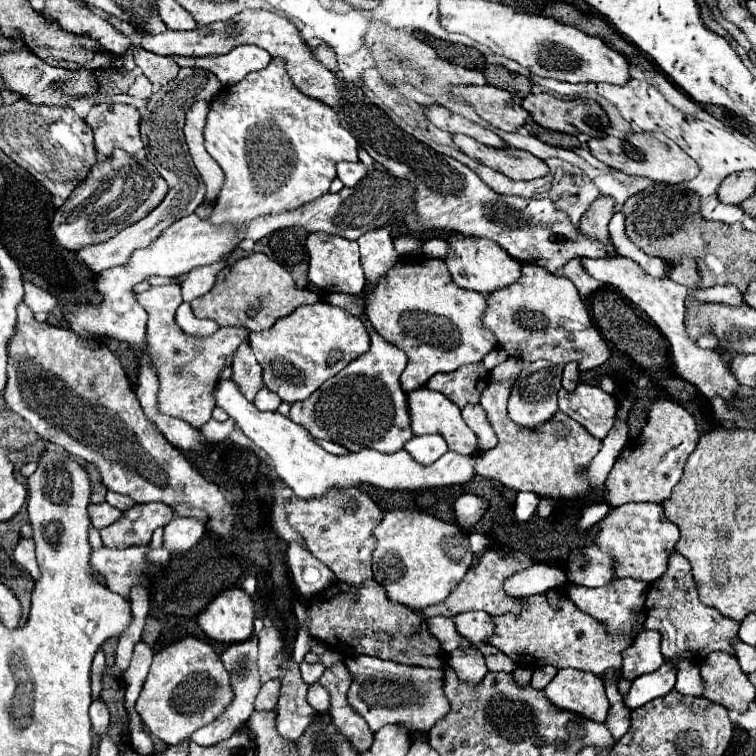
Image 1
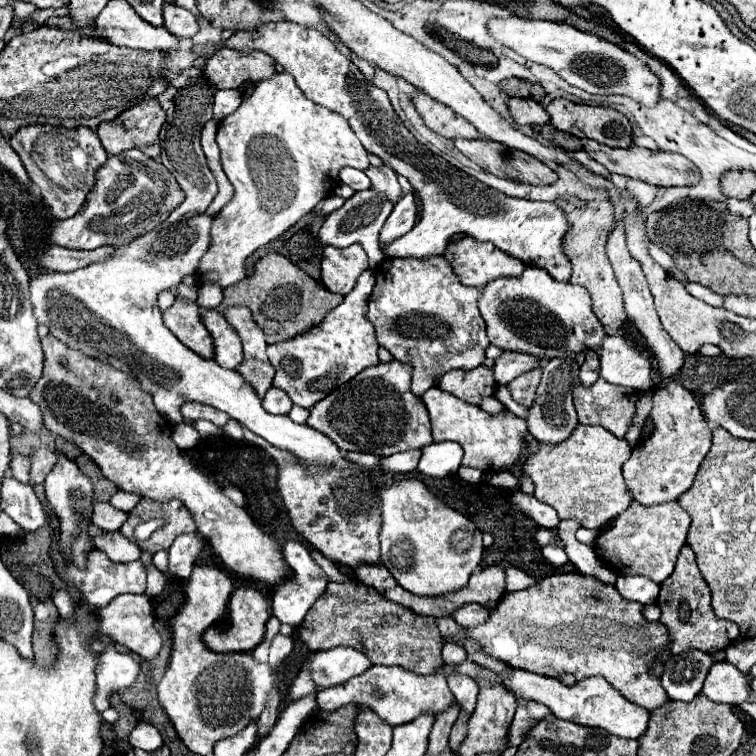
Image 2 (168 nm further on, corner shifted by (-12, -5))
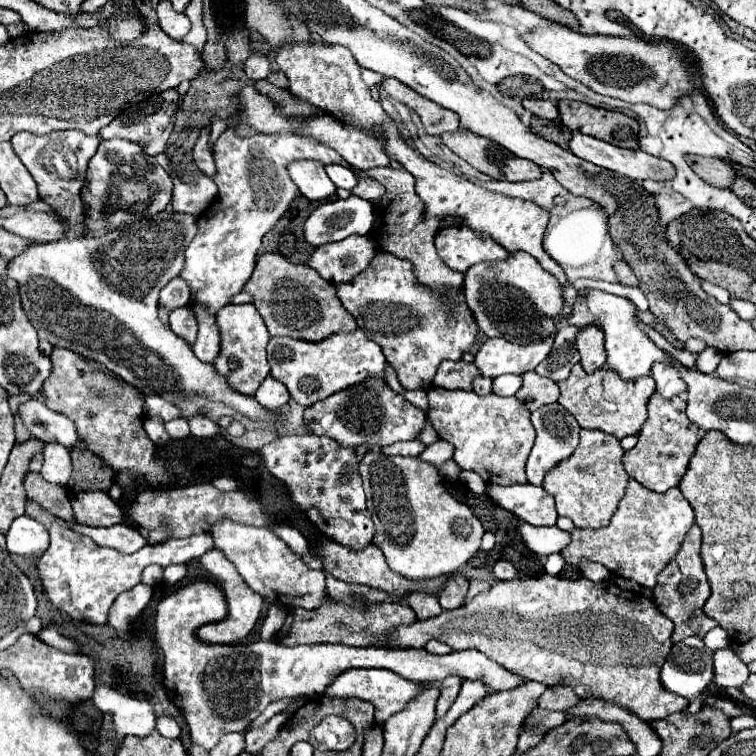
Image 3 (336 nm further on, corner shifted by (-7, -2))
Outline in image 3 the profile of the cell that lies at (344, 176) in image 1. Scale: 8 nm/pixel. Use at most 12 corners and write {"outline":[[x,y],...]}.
{"outline":[[327,165],[335,187],[353,189],[357,185],[353,169]]}

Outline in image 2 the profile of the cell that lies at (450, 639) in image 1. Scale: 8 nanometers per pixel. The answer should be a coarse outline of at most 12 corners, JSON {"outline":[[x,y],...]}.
{"outline":[[446,642],[442,658],[446,664],[462,664],[466,650],[456,642]]}

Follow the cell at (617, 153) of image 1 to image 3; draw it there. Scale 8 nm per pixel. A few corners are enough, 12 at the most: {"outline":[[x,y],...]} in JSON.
{"outline":[[573,133],[569,151],[633,181],[667,181],[675,167],[641,149]]}

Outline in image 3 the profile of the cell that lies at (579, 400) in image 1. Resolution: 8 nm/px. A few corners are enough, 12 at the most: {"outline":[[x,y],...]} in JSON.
{"outline":[[575,363],[559,403],[583,429],[639,433],[649,375],[621,381]]}

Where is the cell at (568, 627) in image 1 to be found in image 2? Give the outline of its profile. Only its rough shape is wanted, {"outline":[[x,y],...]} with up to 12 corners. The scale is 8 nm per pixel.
{"outline":[[574,572],[508,592],[468,628],[486,654],[550,678],[604,676],[668,700],[660,622]]}

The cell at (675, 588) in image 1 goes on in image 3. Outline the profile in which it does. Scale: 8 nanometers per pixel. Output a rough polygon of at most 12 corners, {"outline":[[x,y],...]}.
{"outline":[[695,523],[653,587],[673,643],[717,625]]}

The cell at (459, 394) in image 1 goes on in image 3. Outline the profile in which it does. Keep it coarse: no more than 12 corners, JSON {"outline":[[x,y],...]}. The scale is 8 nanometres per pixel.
{"outline":[[443,361],[435,387],[471,391],[479,369],[465,361]]}

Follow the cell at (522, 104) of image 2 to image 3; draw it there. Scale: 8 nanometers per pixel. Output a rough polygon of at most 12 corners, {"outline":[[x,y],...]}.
{"outline":[[525,99],[523,107],[543,119],[559,117],[557,101]]}

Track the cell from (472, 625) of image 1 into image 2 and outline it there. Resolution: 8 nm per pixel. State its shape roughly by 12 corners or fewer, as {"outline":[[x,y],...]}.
{"outline":[[466,604],[454,612],[462,628],[474,628],[488,620],[490,610]]}

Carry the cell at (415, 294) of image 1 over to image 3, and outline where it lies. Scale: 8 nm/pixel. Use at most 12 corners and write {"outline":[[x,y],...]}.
{"outline":[[379,251],[335,289],[405,389],[459,361],[479,327]]}

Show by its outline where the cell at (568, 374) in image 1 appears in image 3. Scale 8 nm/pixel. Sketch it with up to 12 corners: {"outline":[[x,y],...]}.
{"outline":[[597,327],[575,335],[581,365],[593,373],[605,365],[605,335]]}

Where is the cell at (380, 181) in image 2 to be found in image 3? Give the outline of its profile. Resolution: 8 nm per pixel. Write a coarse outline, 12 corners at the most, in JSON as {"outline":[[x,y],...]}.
{"outline":[[365,177],[351,189],[351,195],[375,201],[383,185]]}

